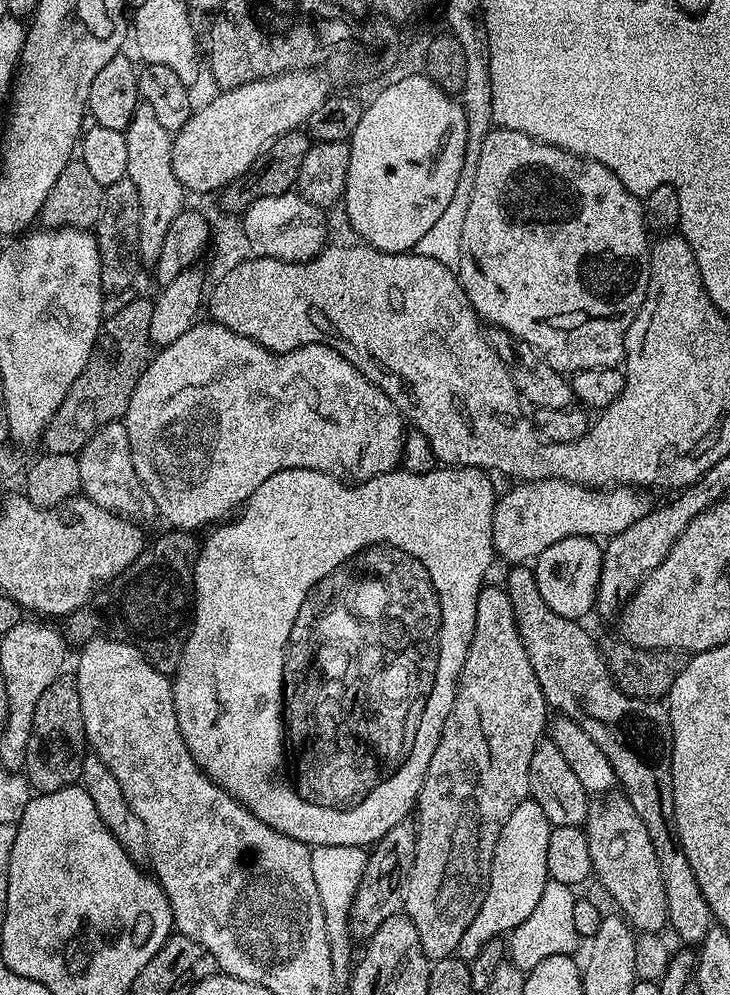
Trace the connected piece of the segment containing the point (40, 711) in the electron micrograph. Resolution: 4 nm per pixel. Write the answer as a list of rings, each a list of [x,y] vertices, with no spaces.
[[[63,672],[46,686],[34,710],[32,734],[24,754],[23,767],[29,787],[37,793],[50,793],[75,785],[80,780],[87,748],[77,680],[73,673]]]

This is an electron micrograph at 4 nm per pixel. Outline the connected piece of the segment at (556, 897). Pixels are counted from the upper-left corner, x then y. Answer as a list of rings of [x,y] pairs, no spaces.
[[[549,879],[530,916],[507,937],[506,956],[510,963],[527,974],[531,968],[538,966],[538,962],[546,962],[546,958],[575,953],[575,948],[582,944],[582,939],[574,930],[573,911],[578,901],[575,894],[572,886]]]

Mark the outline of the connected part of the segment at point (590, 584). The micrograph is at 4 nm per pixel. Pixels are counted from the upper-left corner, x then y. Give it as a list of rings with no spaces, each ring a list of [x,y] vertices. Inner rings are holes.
[[[571,536],[548,546],[534,562],[533,572],[538,590],[550,610],[564,618],[579,621],[592,612],[596,603],[598,582],[601,578],[603,549],[593,538]]]

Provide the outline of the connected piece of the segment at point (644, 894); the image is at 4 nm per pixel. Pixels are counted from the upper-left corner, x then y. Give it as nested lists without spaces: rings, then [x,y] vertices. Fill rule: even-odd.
[[[613,790],[607,794],[600,794],[589,803],[588,817],[584,819],[582,829],[586,838],[589,840],[590,862],[595,879],[600,879],[600,884],[606,891],[612,895],[612,900],[617,904],[619,911],[625,920],[632,925],[633,929],[640,934],[660,934],[668,928],[668,911],[666,910],[666,886],[662,882],[662,870],[658,866],[658,854],[654,854],[654,842],[650,842],[650,834],[646,834],[646,826],[642,826],[642,818],[638,818],[638,814],[634,810],[634,806],[630,806],[627,796],[619,791]]]

